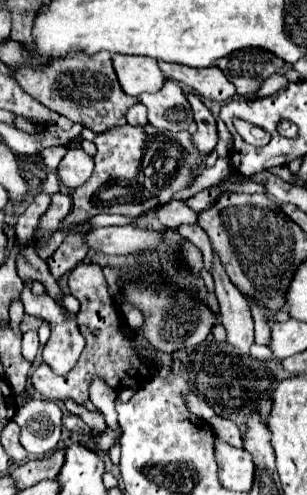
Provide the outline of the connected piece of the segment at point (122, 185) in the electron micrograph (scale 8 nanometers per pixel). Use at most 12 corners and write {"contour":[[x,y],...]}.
{"contour":[[188,132],[96,134],[94,172],[58,230],[138,216],[198,176]]}

